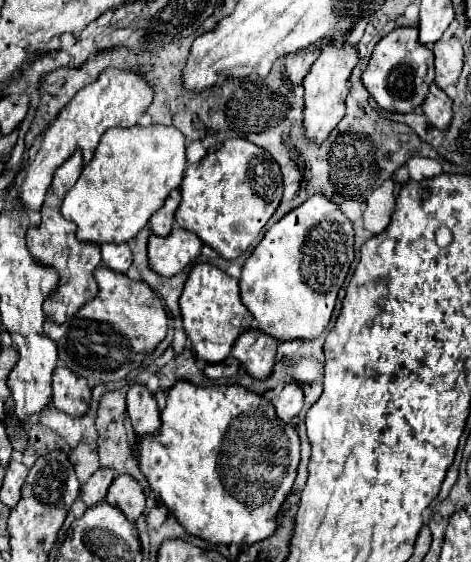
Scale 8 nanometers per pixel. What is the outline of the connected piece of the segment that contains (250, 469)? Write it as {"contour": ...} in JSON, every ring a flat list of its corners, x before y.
{"contour":[[179,380,167,392,167,406,161,412,161,418,155,398,145,386,139,384,131,386,127,392,127,414,139,438,135,456,139,460,141,472,147,476,157,500,169,508,169,512,189,534,211,544,251,546,277,530,281,504,291,492,293,480,297,476,301,446,293,426,283,424,277,418,271,402,255,392,245,390,243,386,199,388,187,380]]}

